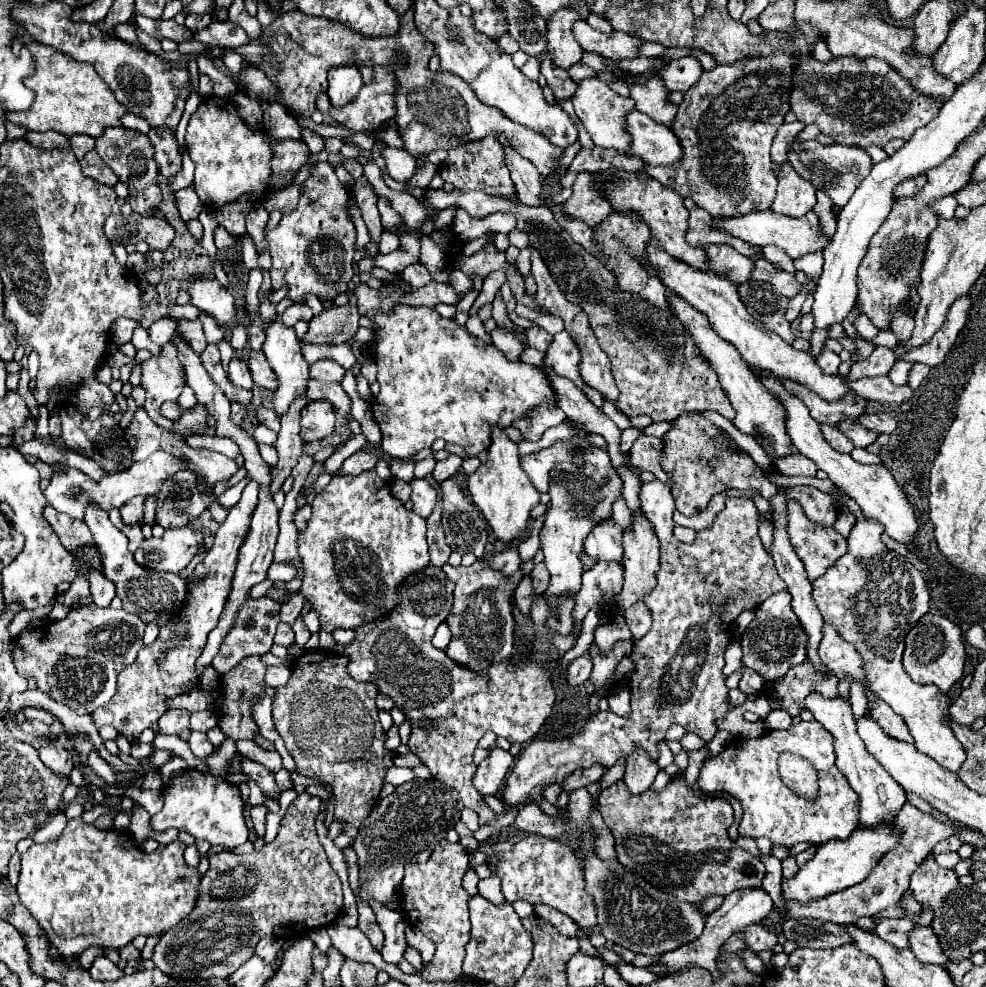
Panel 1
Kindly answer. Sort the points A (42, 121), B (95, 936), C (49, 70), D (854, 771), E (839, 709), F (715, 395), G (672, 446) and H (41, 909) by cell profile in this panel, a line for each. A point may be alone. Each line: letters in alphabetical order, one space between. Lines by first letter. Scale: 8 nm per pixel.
A C
B H
D E
F
G

